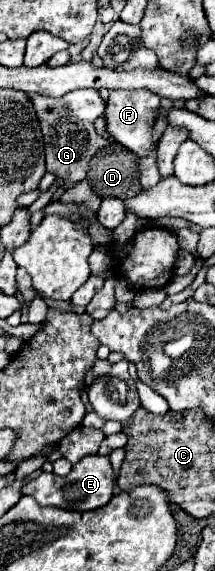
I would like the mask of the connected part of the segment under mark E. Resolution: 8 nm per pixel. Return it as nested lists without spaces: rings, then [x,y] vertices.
[[[86,456],[82,458],[68,476],[56,476],[54,472],[40,472],[38,478],[30,480],[22,492],[36,498],[40,506],[58,506],[64,510],[96,510],[110,502],[114,488],[114,470],[108,456]]]

